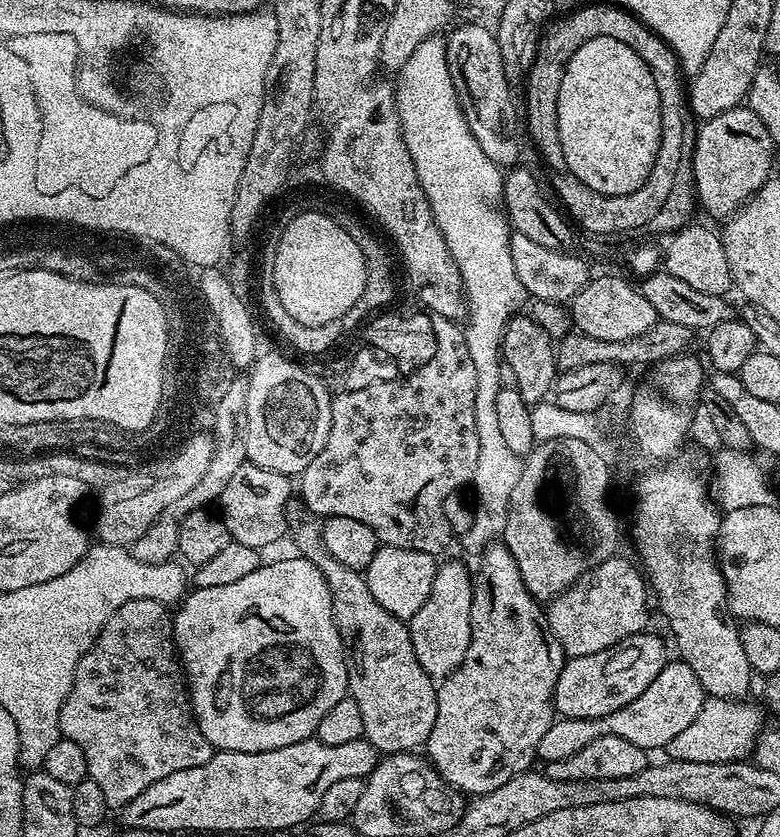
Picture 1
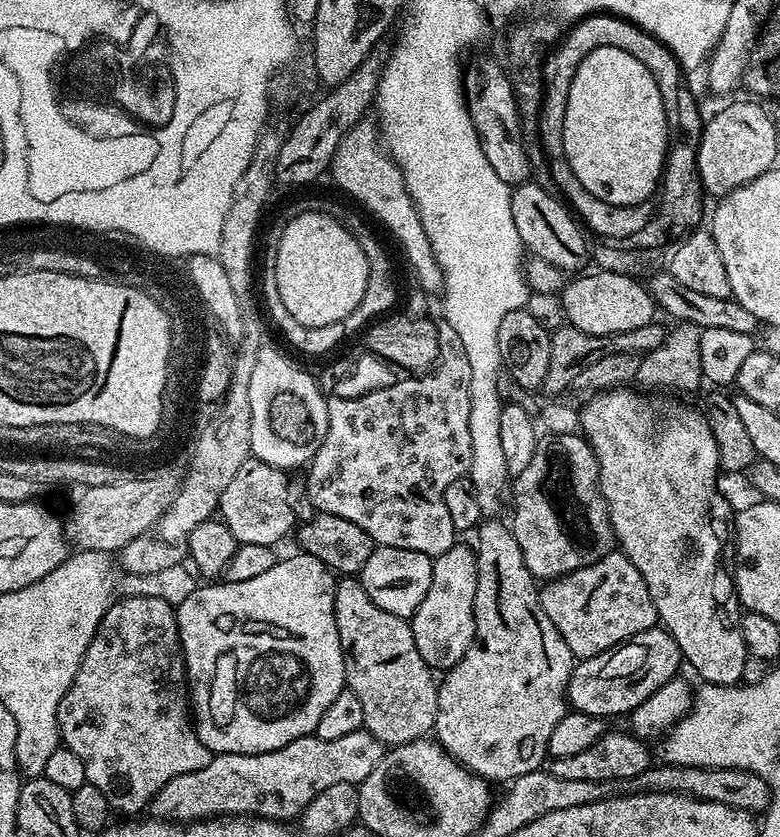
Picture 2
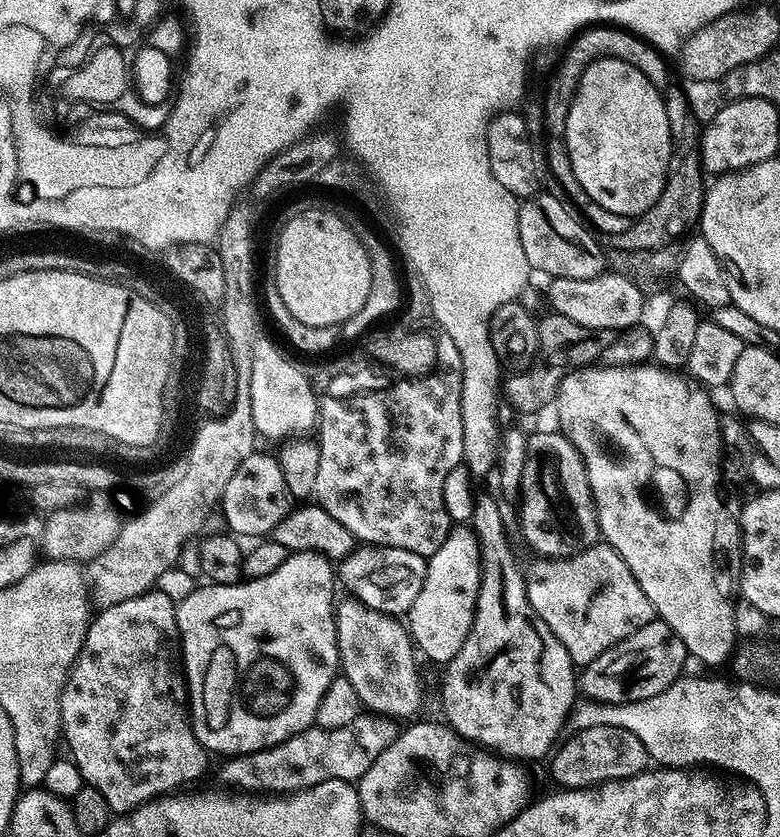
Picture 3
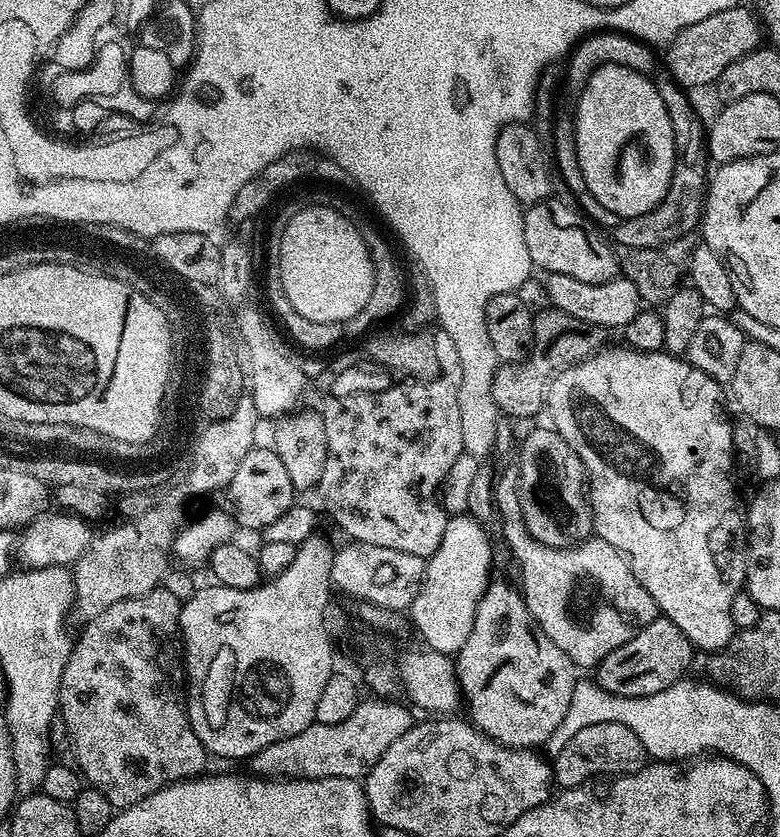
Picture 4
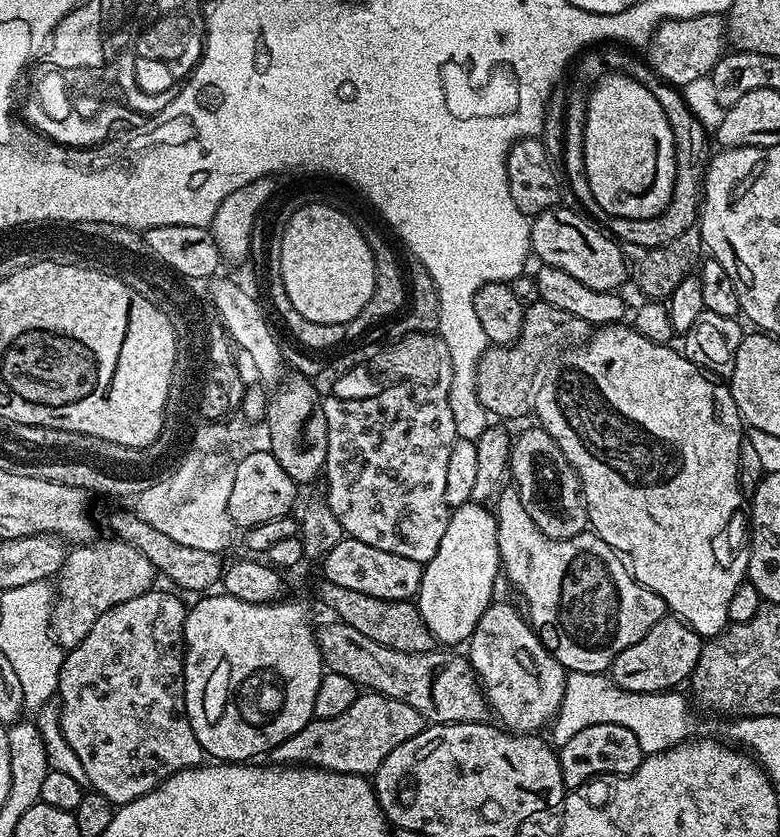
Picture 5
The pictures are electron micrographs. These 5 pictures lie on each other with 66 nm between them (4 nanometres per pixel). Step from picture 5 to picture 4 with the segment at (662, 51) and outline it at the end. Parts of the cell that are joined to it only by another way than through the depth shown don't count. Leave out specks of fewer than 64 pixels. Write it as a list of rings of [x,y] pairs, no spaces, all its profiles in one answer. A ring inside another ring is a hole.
[[[743,6],[727,8],[718,14],[710,14],[710,18],[702,18],[702,22],[694,22],[694,26],[686,26],[686,30],[678,33],[667,45],[666,68],[673,81],[685,89],[693,90],[703,84],[712,86],[730,62],[738,62],[738,58],[755,52],[761,44],[762,21],[759,15]]]

